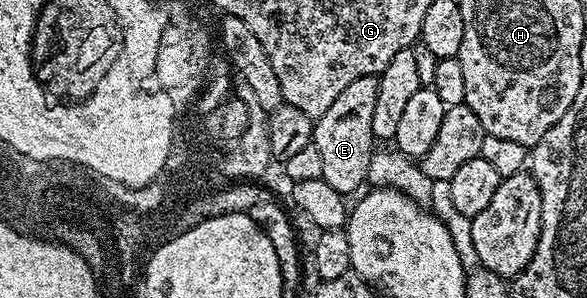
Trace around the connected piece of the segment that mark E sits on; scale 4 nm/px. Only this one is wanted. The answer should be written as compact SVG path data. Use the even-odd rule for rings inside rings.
M374 76L357 78L357 82L345 86L345 90L341 90L341 95L333 101L333 106L329 106L329 110L325 110L325 114L321 114L321 118L314 121L313 143L317 146L317 150L321 150L322 180L329 182L329 186L333 186L333 190L344 194L355 191L355 193L358 193L367 184L367 171L369 170L371 153L376 151L377 148L377 141L373 134L373 105L377 102L378 85L379 81Z

